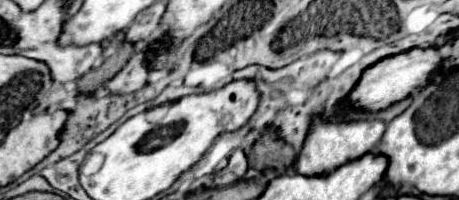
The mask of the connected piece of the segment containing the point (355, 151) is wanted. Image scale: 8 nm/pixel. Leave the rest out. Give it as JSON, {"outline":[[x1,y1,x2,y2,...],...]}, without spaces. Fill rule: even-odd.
{"outline":[[317,118,311,126,311,132,303,144,303,150,297,158,295,170,301,176,321,176,337,170,339,166,359,160,361,156,375,150,381,136,385,132,385,124,381,120,363,120,363,122,321,122]]}

